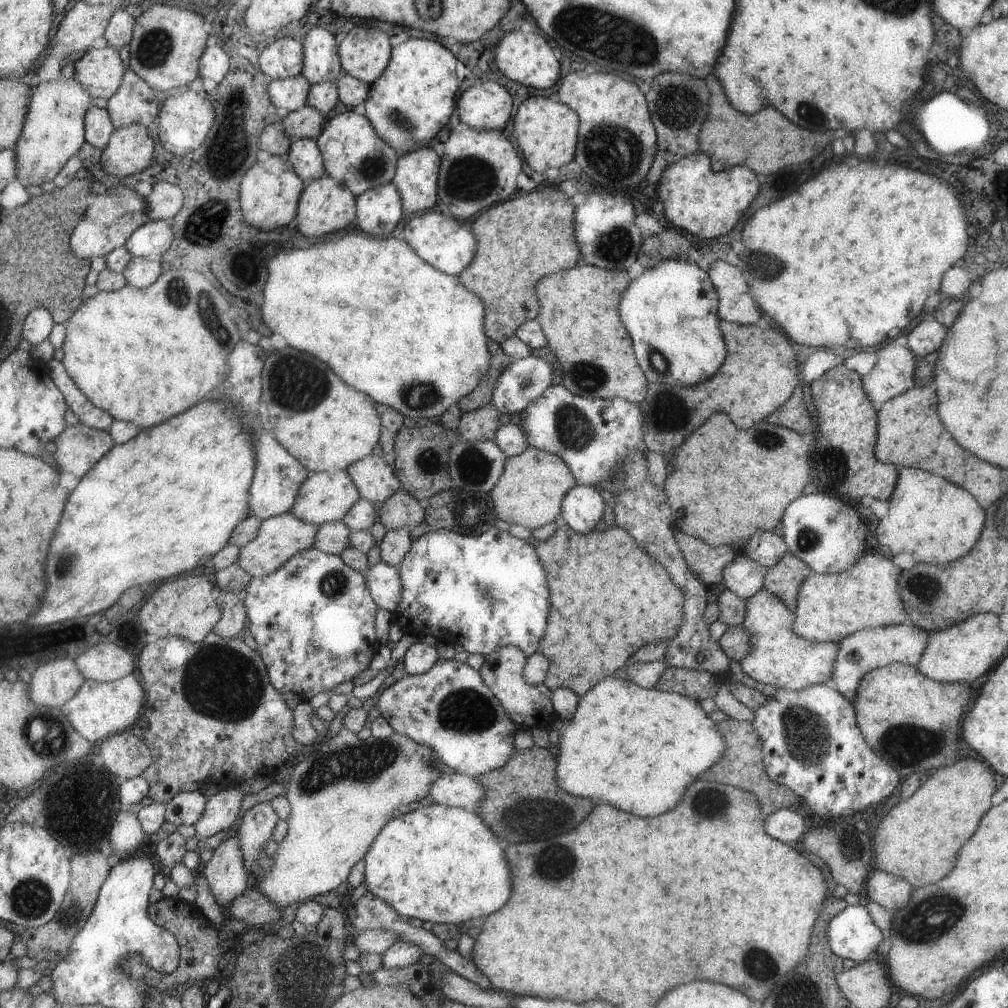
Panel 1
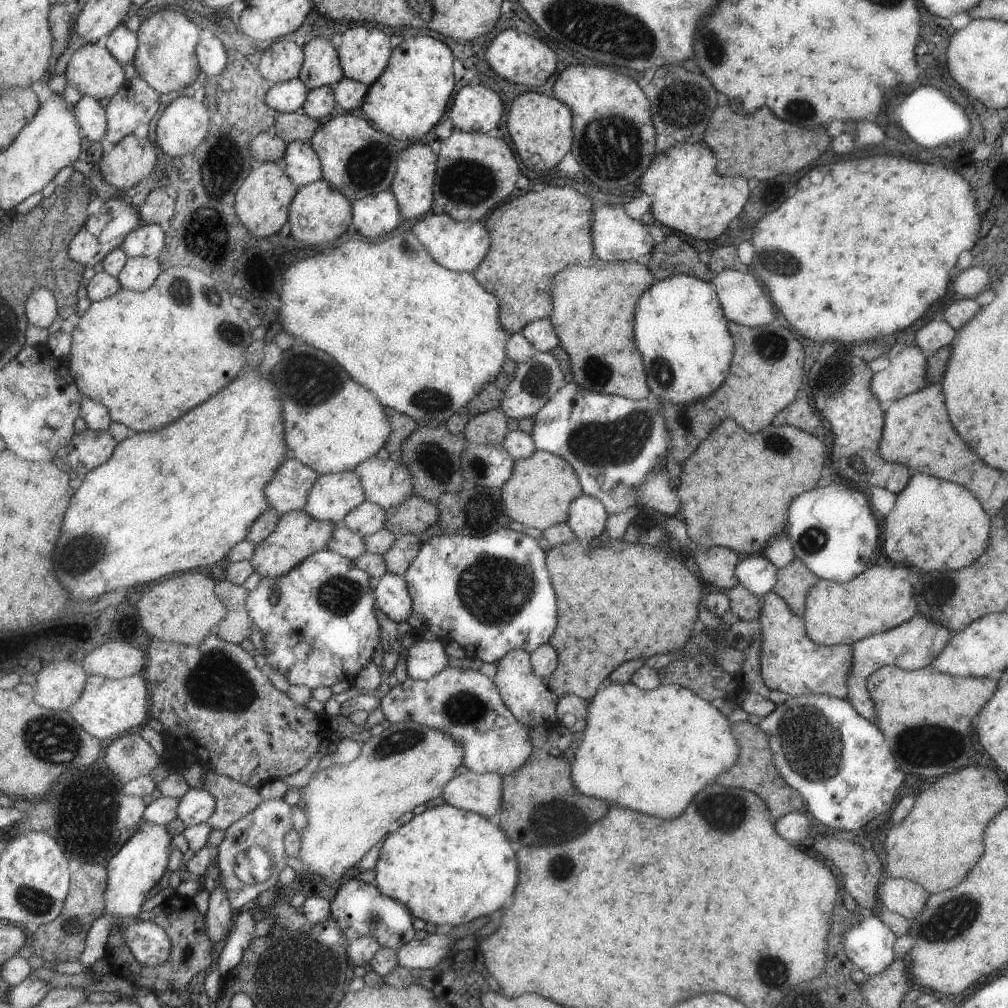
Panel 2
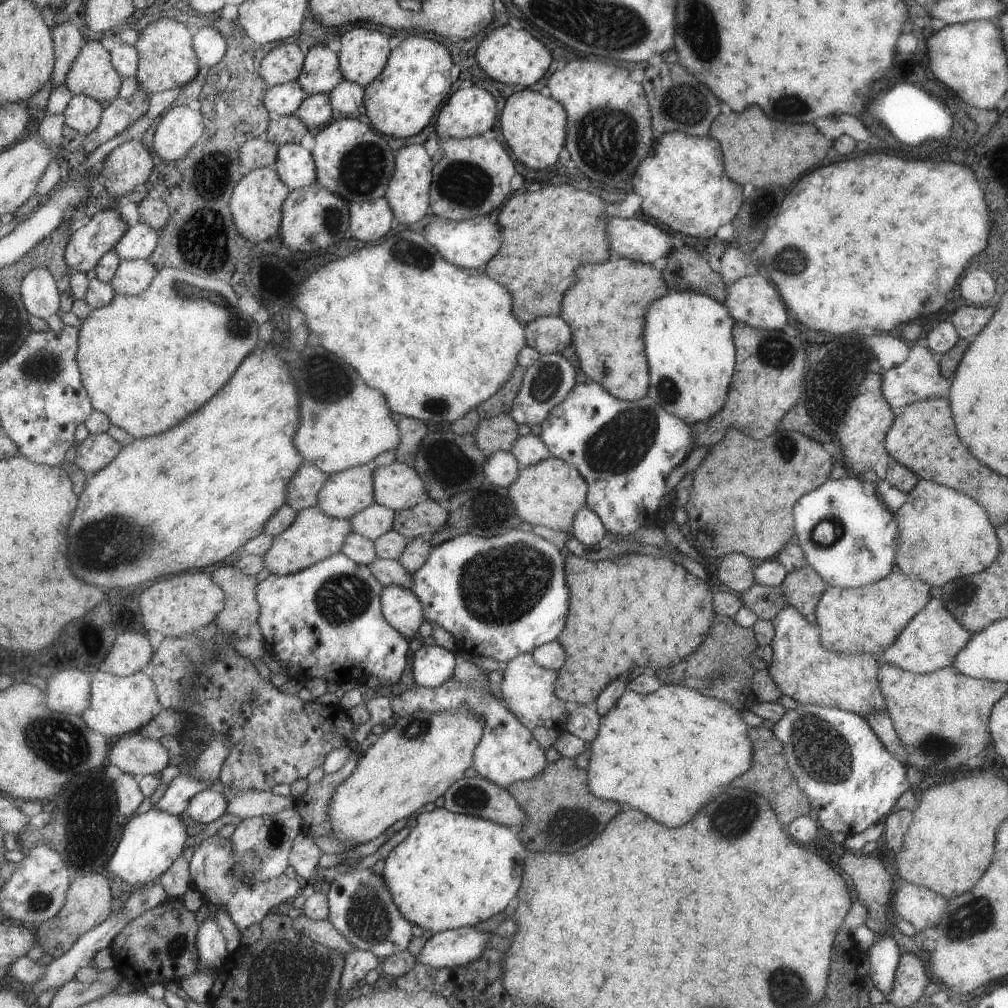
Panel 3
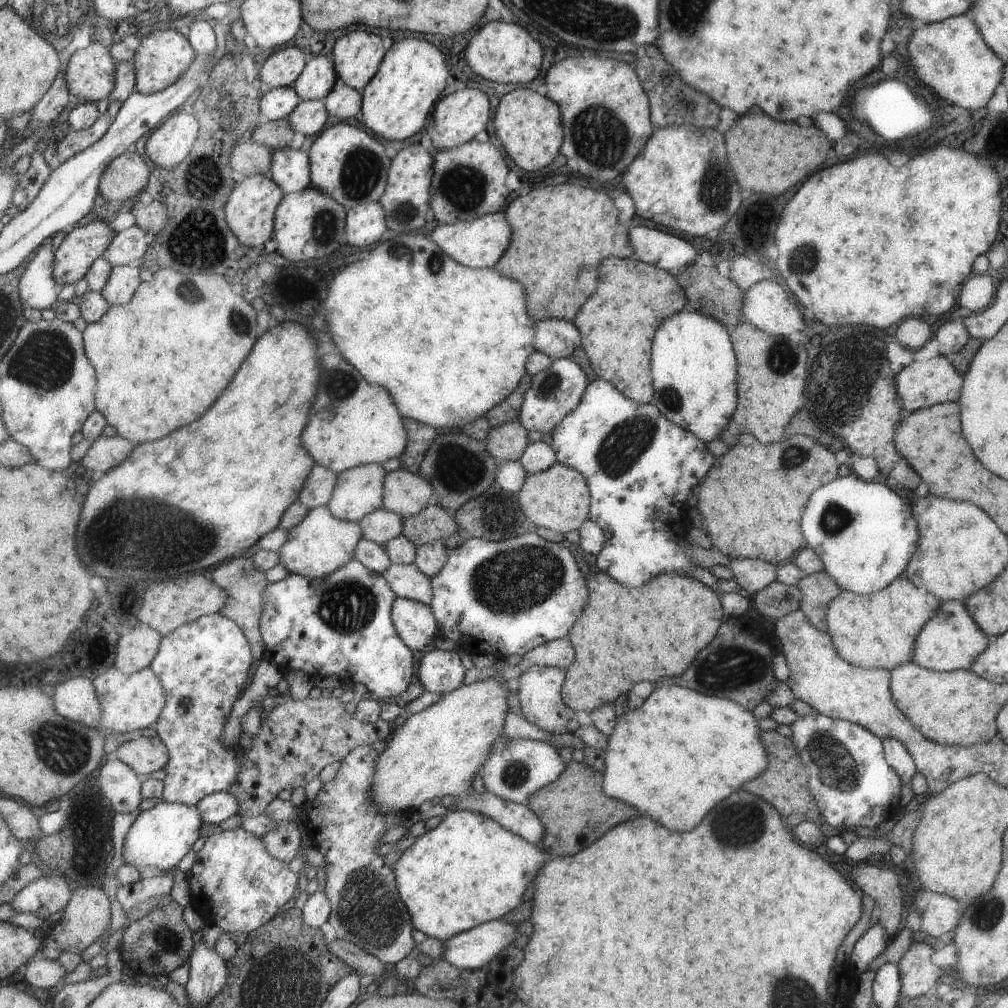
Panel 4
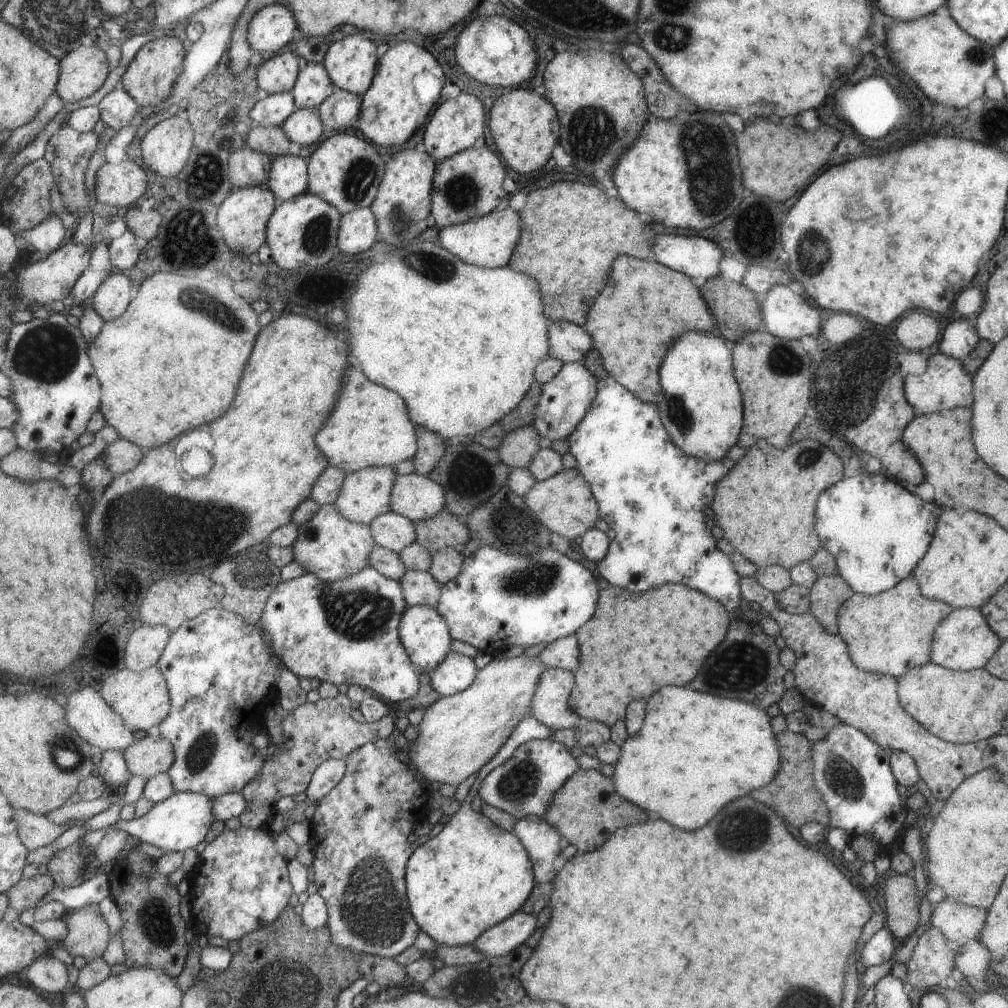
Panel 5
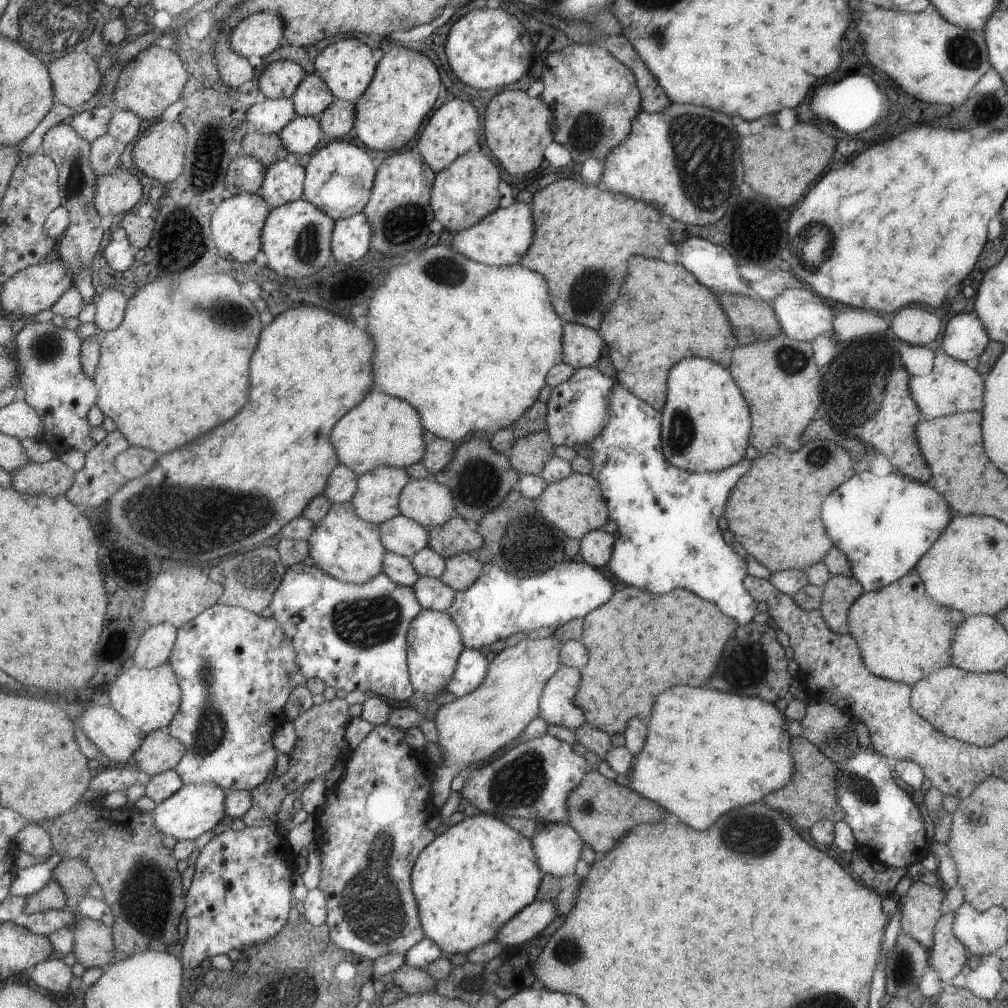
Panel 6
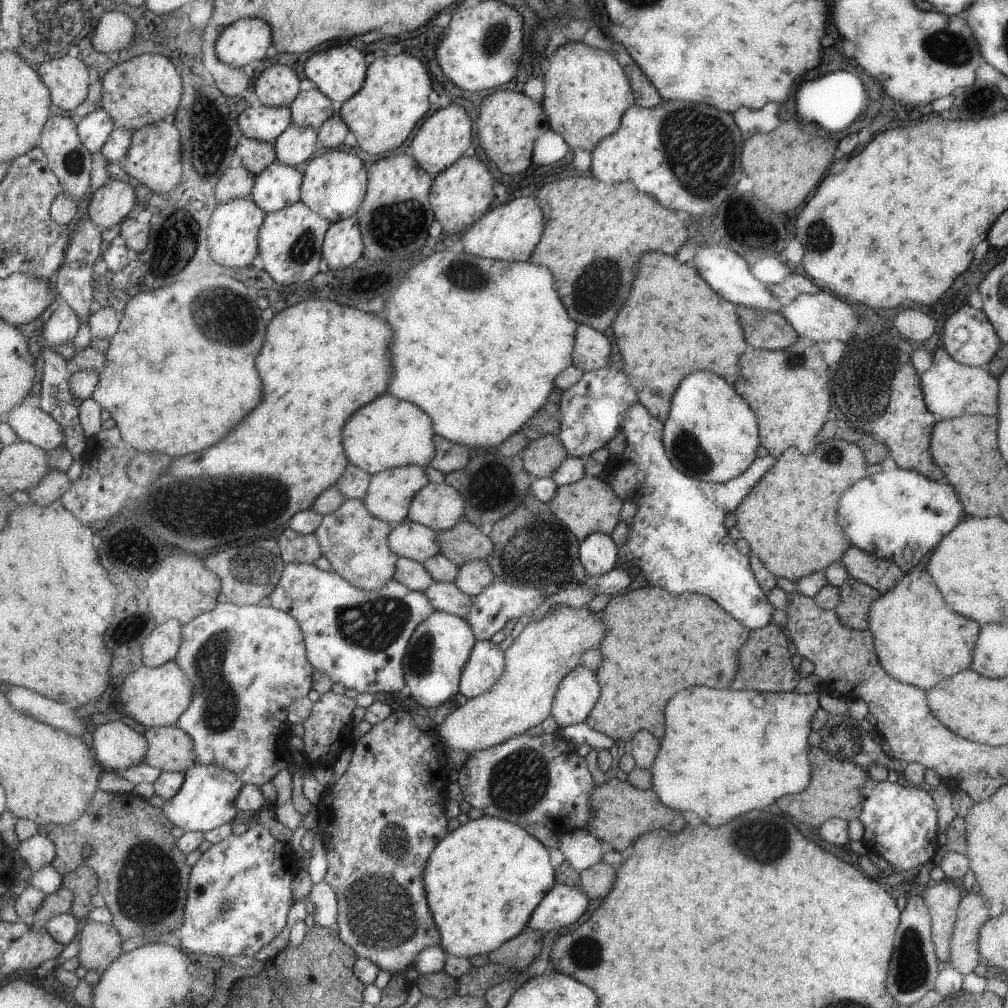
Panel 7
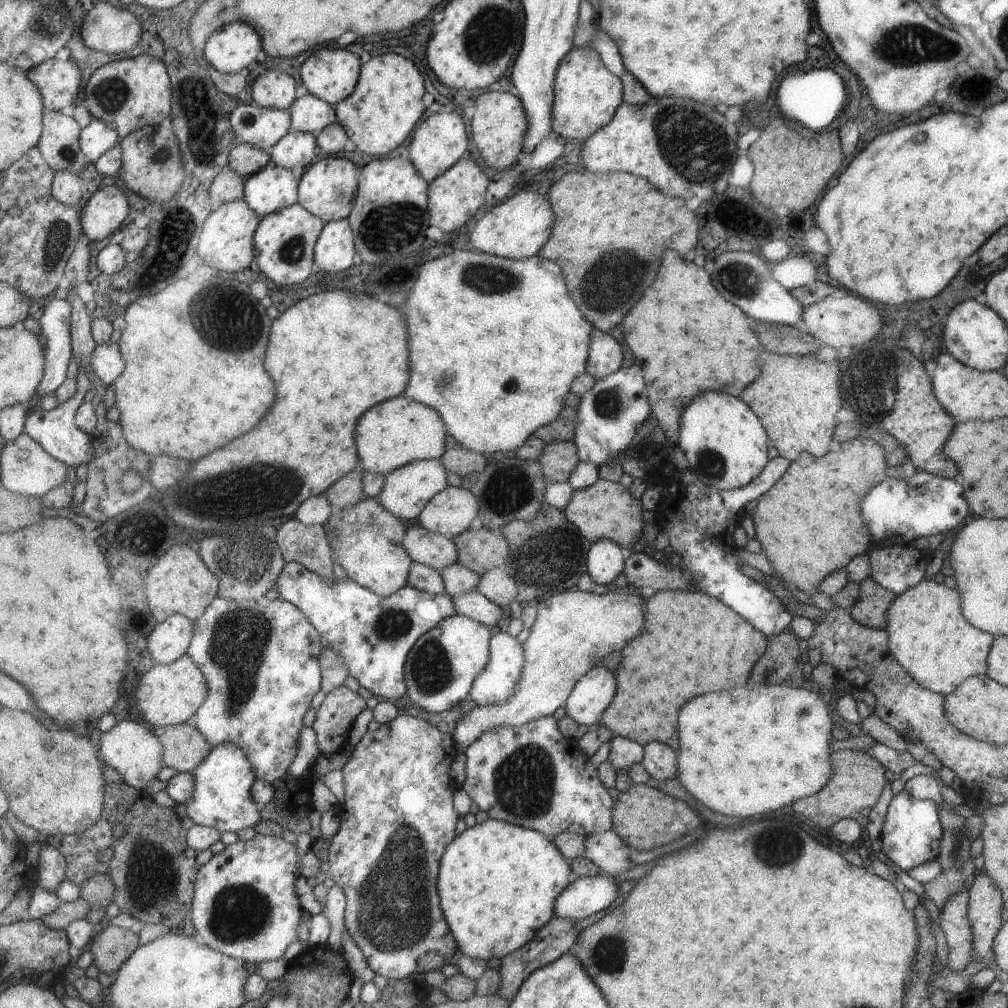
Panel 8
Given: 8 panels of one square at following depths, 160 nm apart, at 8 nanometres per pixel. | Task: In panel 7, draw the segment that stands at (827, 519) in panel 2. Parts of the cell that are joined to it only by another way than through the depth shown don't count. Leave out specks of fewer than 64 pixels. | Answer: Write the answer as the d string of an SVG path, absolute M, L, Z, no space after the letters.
M898 467L861 478L851 486L851 490L847 490L847 494L843 494L843 498L839 498L839 526L843 526L843 532L850 539L850 545L879 560L894 562L903 574L917 568L921 558L938 546L963 518L962 504L959 503L951 484L937 484L936 481L924 478L917 472Z

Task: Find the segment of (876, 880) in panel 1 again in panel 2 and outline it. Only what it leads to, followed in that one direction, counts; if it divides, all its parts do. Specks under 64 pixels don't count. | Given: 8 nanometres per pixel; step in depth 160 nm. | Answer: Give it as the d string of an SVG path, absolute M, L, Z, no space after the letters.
M884 878L878 888L879 902L886 910L895 912L907 920L911 920L922 912L927 897L930 896L919 883L907 879Z

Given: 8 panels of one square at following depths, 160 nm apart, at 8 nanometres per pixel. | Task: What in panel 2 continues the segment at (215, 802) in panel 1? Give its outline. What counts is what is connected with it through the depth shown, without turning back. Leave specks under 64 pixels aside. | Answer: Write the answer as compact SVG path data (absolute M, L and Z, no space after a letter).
M205 770L204 786L216 798L216 811L208 820L214 829L226 831L234 822L257 810L264 798L260 789L227 775Z

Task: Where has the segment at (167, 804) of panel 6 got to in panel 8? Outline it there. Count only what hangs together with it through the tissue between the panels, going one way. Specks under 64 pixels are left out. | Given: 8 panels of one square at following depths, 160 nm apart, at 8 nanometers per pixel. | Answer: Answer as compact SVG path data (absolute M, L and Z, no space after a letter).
M233 742L221 744L211 752L206 759L193 772L195 778L195 790L193 796L183 802L185 816L193 820L195 825L215 828L217 831L233 833L257 826L263 818L262 808L254 800L251 788L257 782L258 775L255 774L251 762L247 762L247 754L235 746Z

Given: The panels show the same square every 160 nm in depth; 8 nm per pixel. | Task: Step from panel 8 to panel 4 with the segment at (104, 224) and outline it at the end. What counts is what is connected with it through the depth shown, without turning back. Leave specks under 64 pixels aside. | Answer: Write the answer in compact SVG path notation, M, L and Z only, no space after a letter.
M129 150L113 159L102 174L99 185L101 195L110 200L131 200L142 194L152 180L151 170L141 154Z

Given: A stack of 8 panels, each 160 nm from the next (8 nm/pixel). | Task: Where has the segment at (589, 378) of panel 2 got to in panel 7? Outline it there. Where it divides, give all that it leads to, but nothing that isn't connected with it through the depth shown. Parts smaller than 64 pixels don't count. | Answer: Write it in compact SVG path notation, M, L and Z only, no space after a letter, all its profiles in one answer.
M659 252L643 256L631 298L613 322L613 338L623 356L623 374L637 392L638 402L655 418L667 420L671 398L689 372L707 370L733 385L739 377L741 357L749 349L737 322L737 309L719 298L693 268L675 262L673 256Z

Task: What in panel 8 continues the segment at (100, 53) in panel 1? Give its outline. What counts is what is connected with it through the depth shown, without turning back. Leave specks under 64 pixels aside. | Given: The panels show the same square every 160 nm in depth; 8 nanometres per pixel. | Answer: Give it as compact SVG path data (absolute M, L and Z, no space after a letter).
M73 58L47 60L27 74L42 90L47 113L69 111L81 90L81 68Z

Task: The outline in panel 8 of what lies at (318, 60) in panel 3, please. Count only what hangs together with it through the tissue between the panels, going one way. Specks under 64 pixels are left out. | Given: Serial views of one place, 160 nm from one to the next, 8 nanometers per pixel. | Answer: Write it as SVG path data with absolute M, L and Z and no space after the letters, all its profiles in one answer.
M309 92L297 98L289 110L295 131L319 135L327 126L338 121L336 105Z

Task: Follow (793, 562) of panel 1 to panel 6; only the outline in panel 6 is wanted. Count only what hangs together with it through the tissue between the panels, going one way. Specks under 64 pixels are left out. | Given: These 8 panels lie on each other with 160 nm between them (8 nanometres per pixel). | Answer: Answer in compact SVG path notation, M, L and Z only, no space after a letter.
M830 575L822 586L822 599L818 608L826 625L837 634L848 634L848 608L863 593L858 580L841 575Z

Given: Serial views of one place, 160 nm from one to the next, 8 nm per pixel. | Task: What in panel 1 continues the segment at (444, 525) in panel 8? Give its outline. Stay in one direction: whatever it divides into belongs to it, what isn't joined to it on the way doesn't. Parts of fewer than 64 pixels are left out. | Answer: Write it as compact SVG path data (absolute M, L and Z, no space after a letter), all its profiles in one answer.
M377 455L362 458L352 464L347 472L354 478L362 498L376 504L383 504L400 488L393 467Z

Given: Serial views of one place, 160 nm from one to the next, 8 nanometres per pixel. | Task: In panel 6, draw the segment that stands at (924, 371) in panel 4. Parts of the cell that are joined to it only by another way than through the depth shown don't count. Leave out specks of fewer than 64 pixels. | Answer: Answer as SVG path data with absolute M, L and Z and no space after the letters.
M937 350L933 357L931 370L924 375L910 375L909 387L911 398L917 403L923 419L944 417L953 413L973 412L981 410L983 406L983 377L969 368L965 361L951 358L941 350Z

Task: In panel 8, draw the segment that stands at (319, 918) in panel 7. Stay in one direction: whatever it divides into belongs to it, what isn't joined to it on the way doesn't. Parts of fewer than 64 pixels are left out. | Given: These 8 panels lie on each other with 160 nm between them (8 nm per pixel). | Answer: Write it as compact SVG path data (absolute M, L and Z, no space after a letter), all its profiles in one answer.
M338 885L329 888L327 904L325 904L325 909L322 909L322 914L329 921L332 929L328 944L335 951L341 953L344 951L344 934L346 930L345 914L347 906L347 896L345 896L343 888Z

